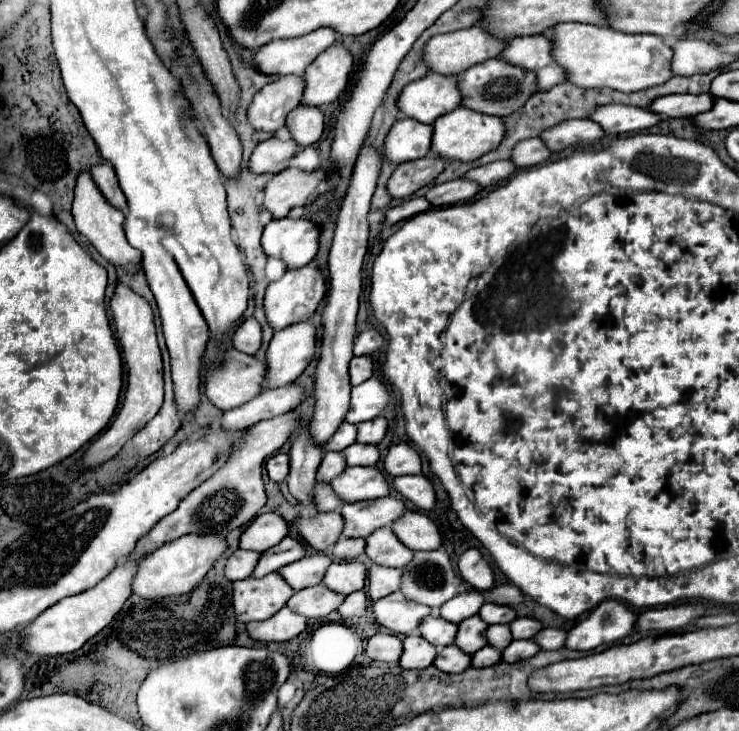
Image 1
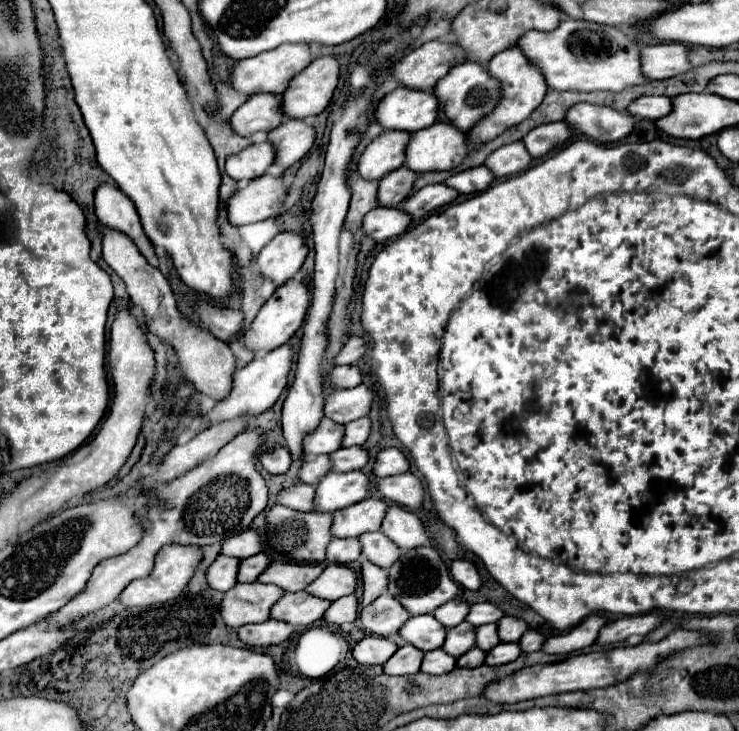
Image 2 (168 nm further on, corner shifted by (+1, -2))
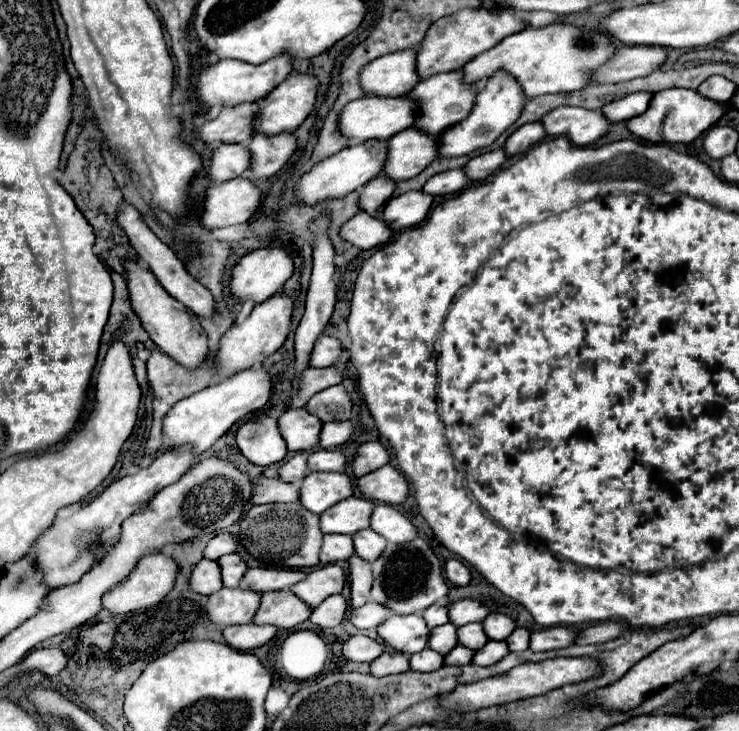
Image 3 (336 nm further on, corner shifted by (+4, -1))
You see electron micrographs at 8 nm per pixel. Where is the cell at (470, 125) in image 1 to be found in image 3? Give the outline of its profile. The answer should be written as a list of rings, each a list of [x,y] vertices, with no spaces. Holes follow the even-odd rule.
[[[407,128],[387,140],[387,160],[383,164],[383,174],[393,182],[409,180],[423,172],[437,156],[435,138],[427,138],[425,132]]]

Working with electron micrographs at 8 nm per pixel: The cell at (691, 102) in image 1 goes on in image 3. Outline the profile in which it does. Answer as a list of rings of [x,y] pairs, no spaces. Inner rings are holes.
[[[637,92],[637,94],[625,96],[621,100],[615,100],[607,106],[603,106],[601,112],[603,112],[603,116],[607,116],[609,122],[625,122],[629,118],[643,114],[649,108],[649,102],[651,102],[651,94]]]

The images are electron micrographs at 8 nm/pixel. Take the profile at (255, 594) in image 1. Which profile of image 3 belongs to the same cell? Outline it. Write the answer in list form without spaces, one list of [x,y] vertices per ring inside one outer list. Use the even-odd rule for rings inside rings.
[[[221,588],[207,596],[205,610],[209,620],[221,628],[233,624],[249,624],[259,608],[261,596],[241,588]]]

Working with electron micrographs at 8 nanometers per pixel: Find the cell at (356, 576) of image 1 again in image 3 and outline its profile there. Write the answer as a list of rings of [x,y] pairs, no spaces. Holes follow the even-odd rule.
[[[327,564],[311,570],[291,592],[299,596],[307,606],[317,608],[325,598],[339,594],[345,584],[345,572],[337,564]]]

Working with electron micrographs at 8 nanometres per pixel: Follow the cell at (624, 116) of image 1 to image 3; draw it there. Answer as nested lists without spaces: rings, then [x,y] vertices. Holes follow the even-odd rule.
[[[561,106],[541,118],[549,136],[567,136],[577,146],[589,146],[609,130],[609,120],[601,110]]]

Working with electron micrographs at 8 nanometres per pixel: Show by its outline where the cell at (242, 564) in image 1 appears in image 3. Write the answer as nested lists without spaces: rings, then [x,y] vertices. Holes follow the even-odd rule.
[[[207,558],[199,560],[191,572],[189,586],[193,592],[203,594],[203,596],[217,592],[223,586],[221,576],[219,576],[219,564],[215,560],[207,560]]]

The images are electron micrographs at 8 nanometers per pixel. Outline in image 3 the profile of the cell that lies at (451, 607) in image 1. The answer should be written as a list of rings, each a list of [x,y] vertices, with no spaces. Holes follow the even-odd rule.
[[[433,604],[431,608],[425,610],[423,614],[425,622],[429,628],[435,628],[435,626],[441,626],[441,624],[447,624],[449,622],[449,616],[447,616],[447,606],[445,604]]]

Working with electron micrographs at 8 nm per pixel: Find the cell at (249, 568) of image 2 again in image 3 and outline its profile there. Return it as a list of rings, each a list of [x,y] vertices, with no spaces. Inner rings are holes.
[[[229,554],[229,556],[221,556],[219,560],[219,568],[221,568],[221,580],[227,588],[235,588],[239,584],[239,580],[243,578],[247,564],[239,554]]]

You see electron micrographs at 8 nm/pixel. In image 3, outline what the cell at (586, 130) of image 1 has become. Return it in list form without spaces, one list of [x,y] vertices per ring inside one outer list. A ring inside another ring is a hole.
[[[531,122],[531,124],[523,124],[521,128],[517,128],[505,142],[503,150],[507,156],[515,156],[515,154],[523,154],[527,152],[527,148],[535,146],[539,140],[545,138],[545,130],[541,122]]]

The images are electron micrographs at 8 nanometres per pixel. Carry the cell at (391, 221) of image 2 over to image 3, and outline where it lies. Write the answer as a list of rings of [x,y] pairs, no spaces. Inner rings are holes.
[[[359,212],[351,220],[347,220],[339,230],[339,236],[345,242],[361,250],[369,250],[379,244],[385,244],[391,238],[391,234],[393,232],[387,228],[387,224],[383,224],[381,218],[367,216],[365,212]]]

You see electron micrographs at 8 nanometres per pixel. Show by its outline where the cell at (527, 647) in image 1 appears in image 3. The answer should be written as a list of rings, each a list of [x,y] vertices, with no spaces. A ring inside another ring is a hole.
[[[489,640],[481,650],[475,652],[473,664],[477,664],[477,666],[491,666],[491,664],[499,662],[507,652],[509,652],[509,650],[507,650],[507,644],[505,644],[505,642]]]

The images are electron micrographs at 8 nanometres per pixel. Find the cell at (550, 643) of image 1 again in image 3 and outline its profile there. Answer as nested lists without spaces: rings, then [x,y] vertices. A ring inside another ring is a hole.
[[[515,628],[511,632],[511,636],[507,636],[507,646],[511,652],[521,652],[521,650],[527,650],[529,648],[529,630],[525,628]]]

